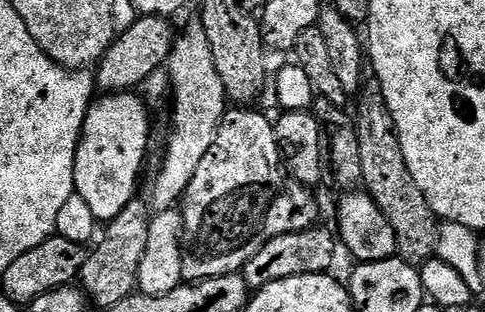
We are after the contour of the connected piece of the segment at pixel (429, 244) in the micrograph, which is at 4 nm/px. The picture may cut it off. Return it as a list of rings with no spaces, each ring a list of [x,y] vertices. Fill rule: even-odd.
[[[380,93],[365,94],[356,96],[358,99],[355,128],[362,157],[361,183],[394,230],[397,242],[396,254],[406,263],[420,265],[426,259],[434,258],[439,220],[431,205],[427,205],[419,185],[415,185],[407,169],[407,161],[403,161],[403,149],[399,145],[399,137],[393,127],[393,118],[387,109],[387,101]]]

